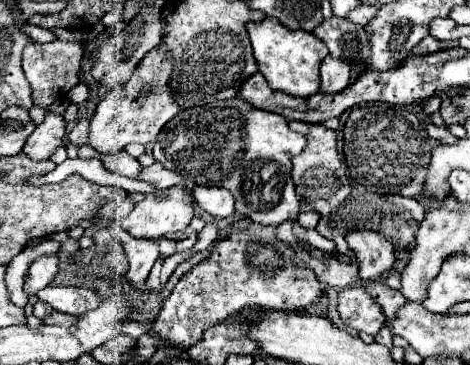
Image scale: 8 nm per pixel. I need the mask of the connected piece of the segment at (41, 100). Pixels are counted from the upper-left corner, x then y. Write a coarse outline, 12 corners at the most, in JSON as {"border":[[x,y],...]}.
{"border":[[30,43],[22,69],[36,107],[80,83],[82,43]]}

